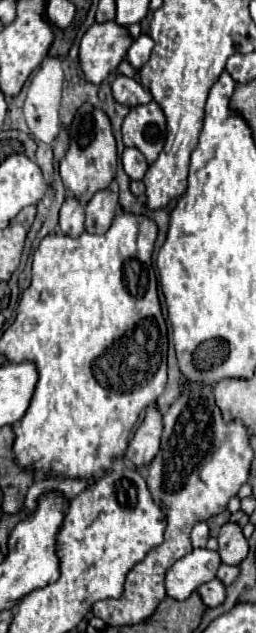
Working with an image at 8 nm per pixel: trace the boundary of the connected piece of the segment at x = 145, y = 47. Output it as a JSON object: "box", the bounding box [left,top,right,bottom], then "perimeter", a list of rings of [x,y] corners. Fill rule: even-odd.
{"box":[127,33,155,69],"perimeter":[[[141,33],[141,35],[133,41],[133,45],[129,47],[129,55],[127,55],[129,63],[131,63],[135,69],[141,69],[141,65],[149,59],[153,45],[155,45],[155,43],[153,43],[151,35]]]}

